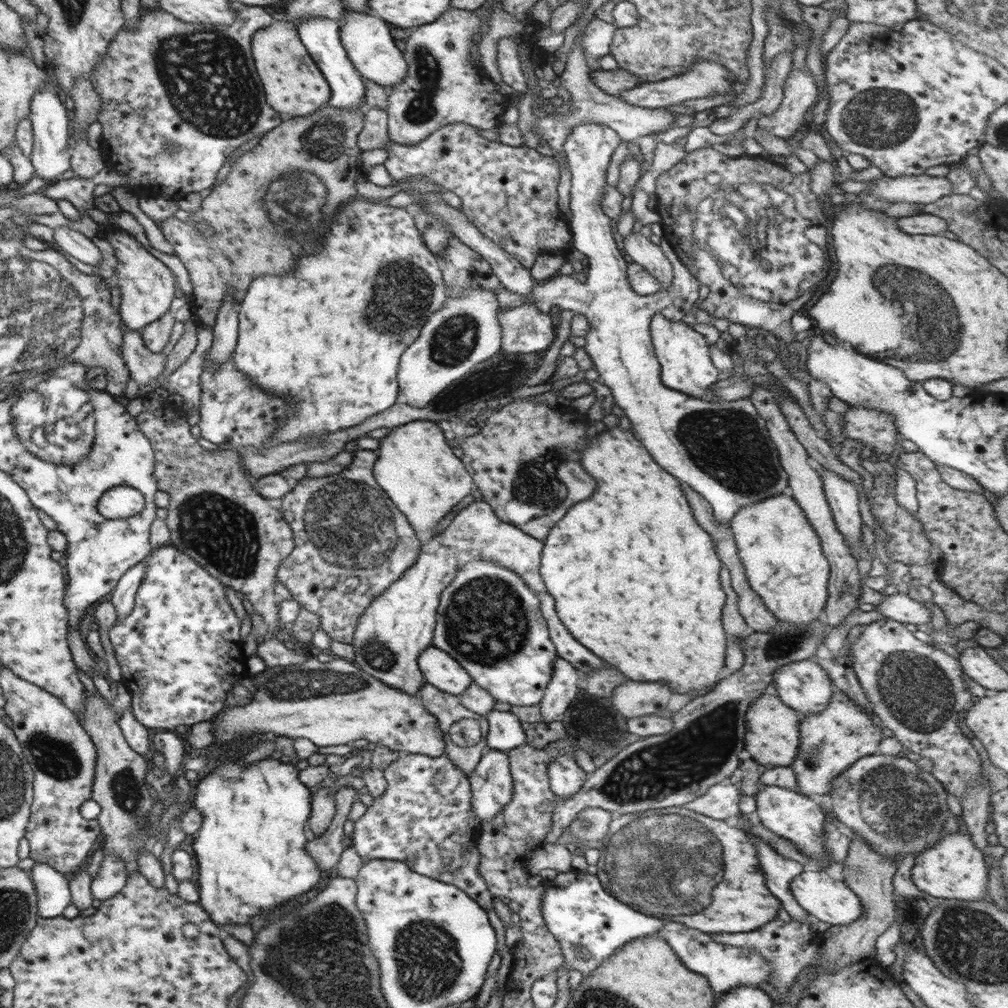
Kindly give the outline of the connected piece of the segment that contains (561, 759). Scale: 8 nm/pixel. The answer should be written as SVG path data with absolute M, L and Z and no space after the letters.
M560 755L550 761L547 764L547 775L552 792L561 800L578 792L589 776L570 755Z

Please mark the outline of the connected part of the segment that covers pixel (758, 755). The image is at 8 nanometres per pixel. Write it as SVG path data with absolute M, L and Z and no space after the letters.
M762 693L751 702L751 706L745 714L745 755L754 759L757 763L767 768L790 767L799 751L800 744L800 714L787 704L784 704L779 697Z

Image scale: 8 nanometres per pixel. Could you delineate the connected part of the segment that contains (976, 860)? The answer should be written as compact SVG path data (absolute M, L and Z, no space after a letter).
M960 831L942 835L934 844L915 856L911 868L912 882L924 892L939 899L958 899L965 901L985 901L988 893L988 875L984 860L986 858L969 834Z

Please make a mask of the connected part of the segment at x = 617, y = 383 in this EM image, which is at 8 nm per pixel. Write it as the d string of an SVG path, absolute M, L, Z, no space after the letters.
M595 125L576 126L567 136L563 150L567 155L567 163L572 174L572 188L570 188L572 220L569 222L569 229L573 238L571 240L572 249L580 251L585 256L587 278L582 283L571 275L557 273L545 281L537 282L531 290L533 304L546 313L549 312L549 307L560 306L563 310L583 314L589 320L590 329L584 336L586 344L583 347L593 360L593 368L602 377L602 382L612 391L616 404L630 419L635 435L664 470L668 470L678 480L684 480L692 490L702 495L702 498L710 504L718 524L731 528L730 522L739 508L782 493L788 486L788 475L781 465L776 445L768 436L766 421L758 414L750 398L733 401L690 398L687 394L662 384L661 366L651 338L651 318L674 304L680 306L680 312L682 310L692 312L698 300L700 283L681 263L677 253L663 236L660 249L673 264L673 279L670 286L651 295L641 295L632 290L627 277L629 263L618 250L614 234L612 234L612 219L604 214L601 205L606 195L606 190L604 190L607 184L606 172L608 172L612 154L620 142L620 135L615 130Z

